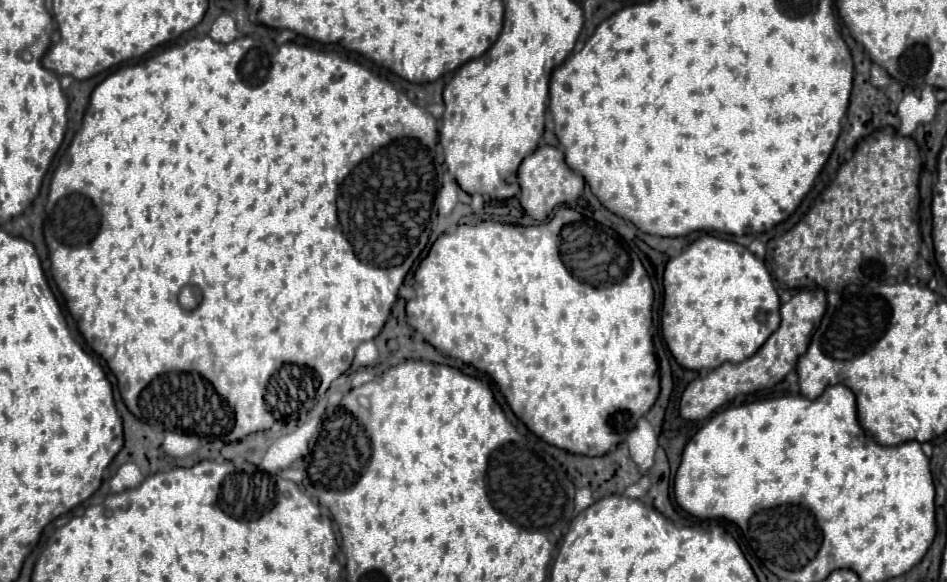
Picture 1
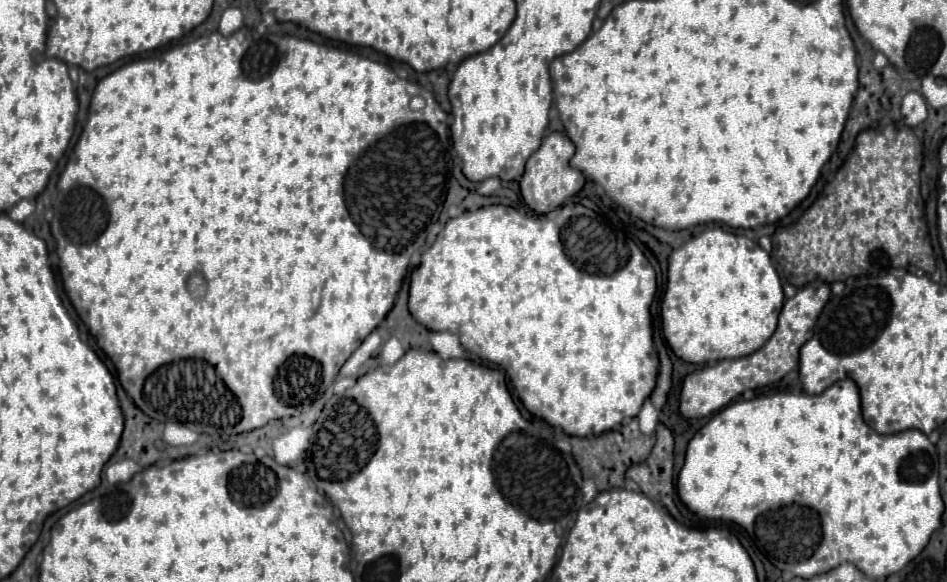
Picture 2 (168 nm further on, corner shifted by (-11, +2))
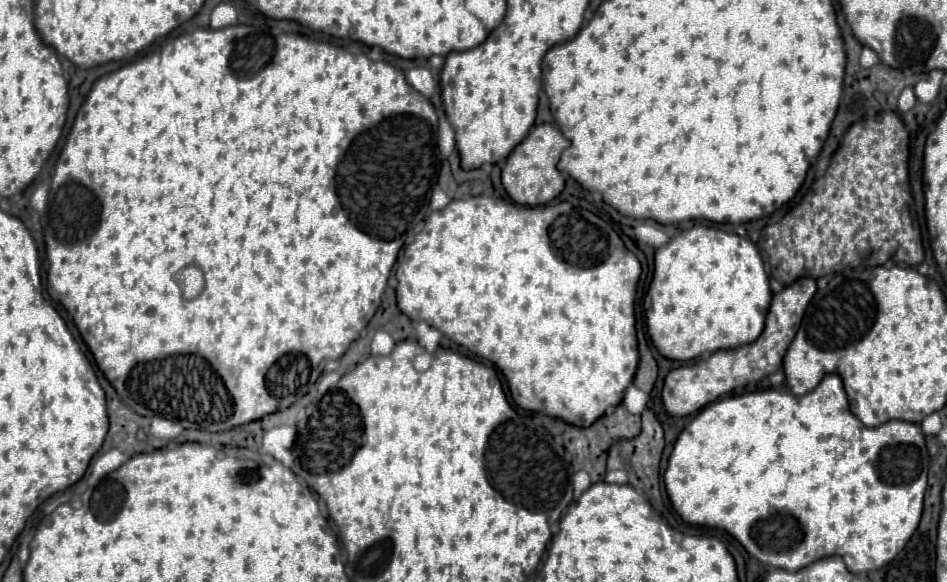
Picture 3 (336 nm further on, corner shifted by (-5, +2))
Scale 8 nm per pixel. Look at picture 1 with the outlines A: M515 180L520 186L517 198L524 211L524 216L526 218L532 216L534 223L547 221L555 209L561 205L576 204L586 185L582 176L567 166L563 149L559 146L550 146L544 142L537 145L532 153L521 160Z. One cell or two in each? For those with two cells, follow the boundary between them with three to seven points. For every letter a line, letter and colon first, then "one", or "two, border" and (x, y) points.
A: one

